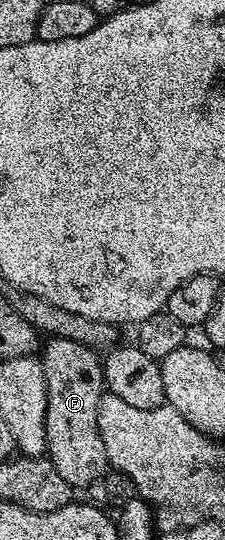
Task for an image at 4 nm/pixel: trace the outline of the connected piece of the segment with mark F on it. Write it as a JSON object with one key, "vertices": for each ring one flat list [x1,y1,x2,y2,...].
{"vertices":[[51,337,42,348,41,362,47,386,46,454,56,473,71,488,98,484,109,470,107,440,101,437,97,425,97,409,105,393,100,352,93,347,77,345,77,341]]}

